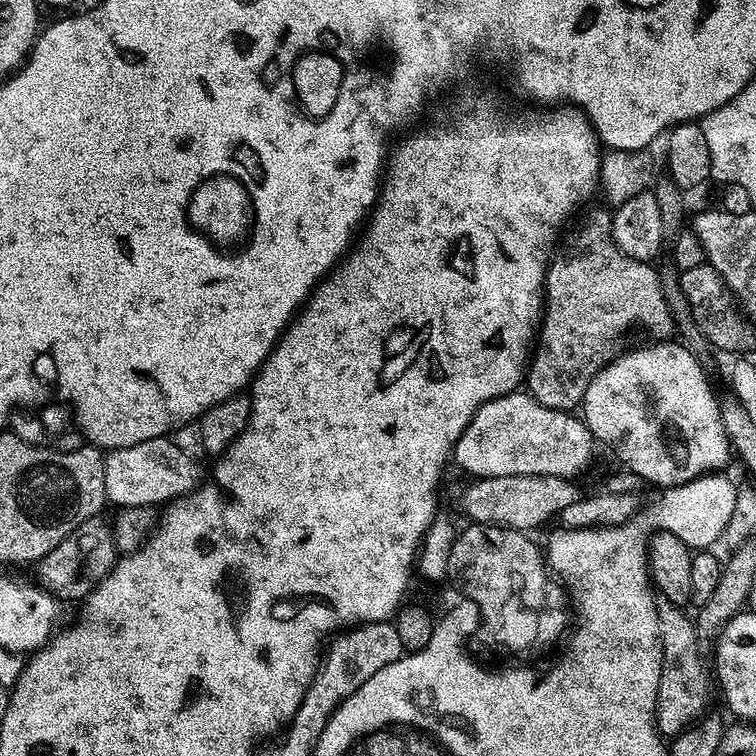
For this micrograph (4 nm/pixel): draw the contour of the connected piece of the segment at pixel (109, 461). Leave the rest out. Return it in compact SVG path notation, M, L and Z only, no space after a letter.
M168 436L150 438L150 442L138 442L138 446L111 449L104 458L106 474L106 500L116 508L150 508L164 506L173 498L184 496L197 487L200 472L185 449L175 445Z

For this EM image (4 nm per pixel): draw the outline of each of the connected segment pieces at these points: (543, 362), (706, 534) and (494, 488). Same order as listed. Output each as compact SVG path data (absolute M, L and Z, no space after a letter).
M611 211L590 213L581 222L576 237L562 248L551 257L548 277L544 279L546 303L538 339L526 369L526 388L542 406L572 410L575 404L577 407L583 401L590 382L606 365L649 342L671 341L677 326L664 296L661 273L656 273L651 263L622 254L614 242Z
M720 475L699 476L688 483L667 488L654 504L642 509L639 507L626 520L629 524L640 524L642 536L650 538L653 532L665 531L677 535L688 548L709 549L727 531L738 495L737 487Z
M485 476L472 483L464 494L467 519L506 528L533 530L547 520L555 521L566 506L574 506L582 498L582 492L566 476Z

